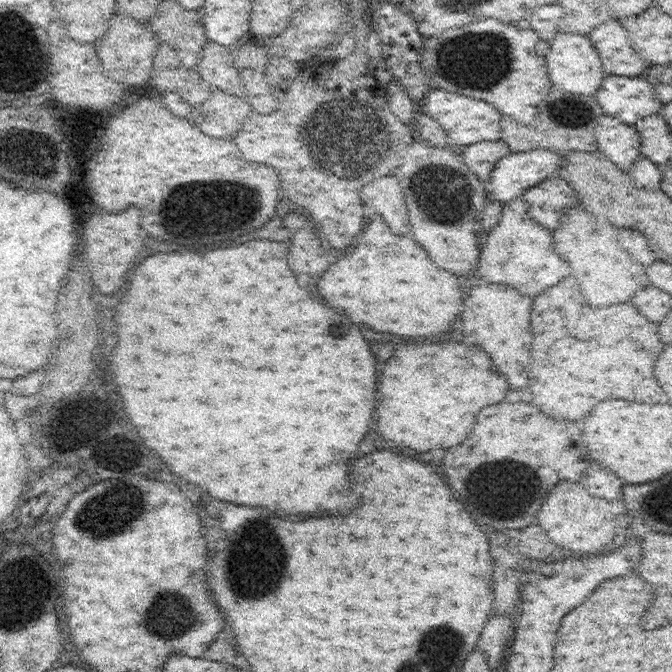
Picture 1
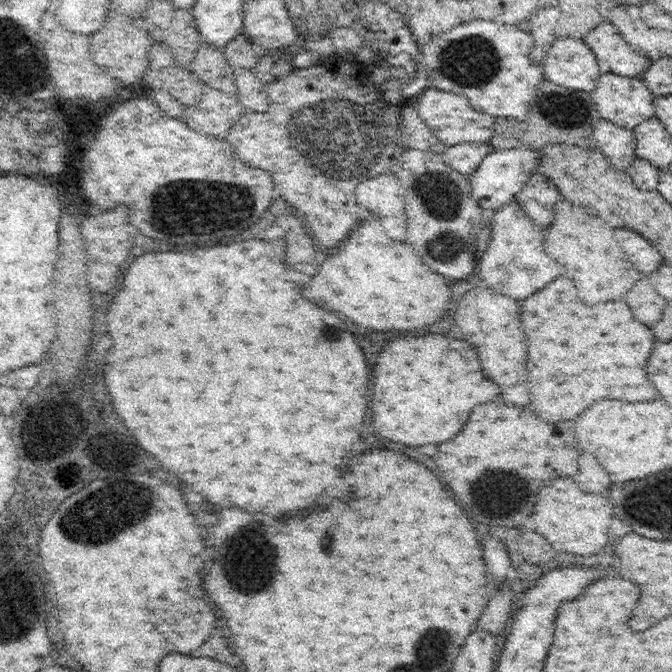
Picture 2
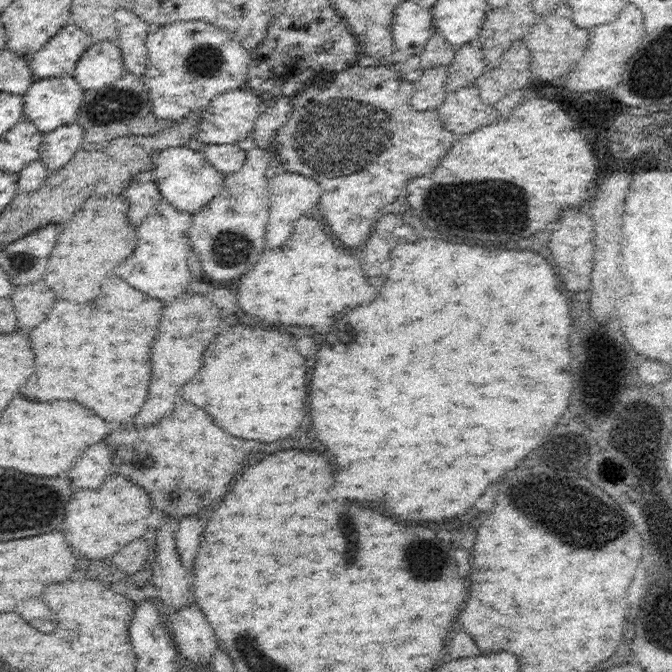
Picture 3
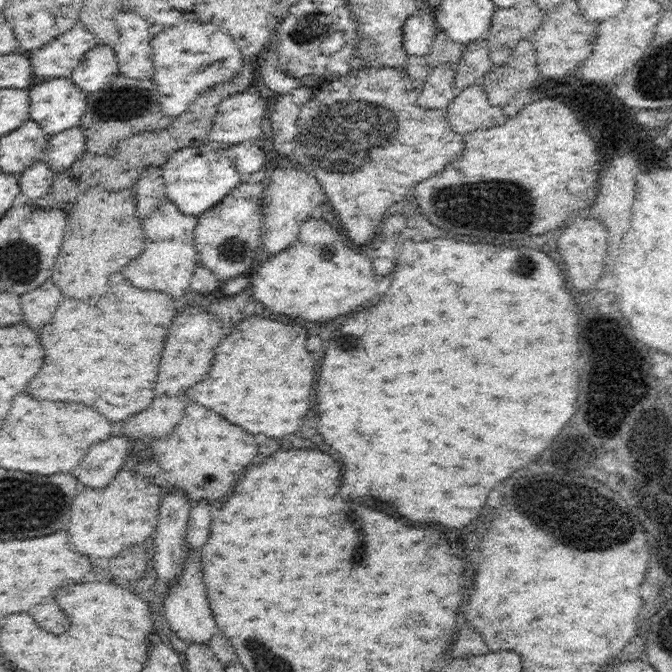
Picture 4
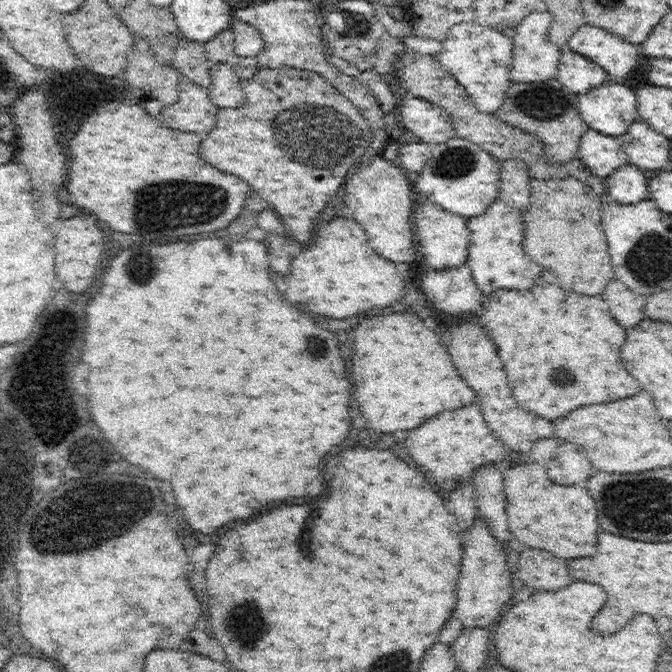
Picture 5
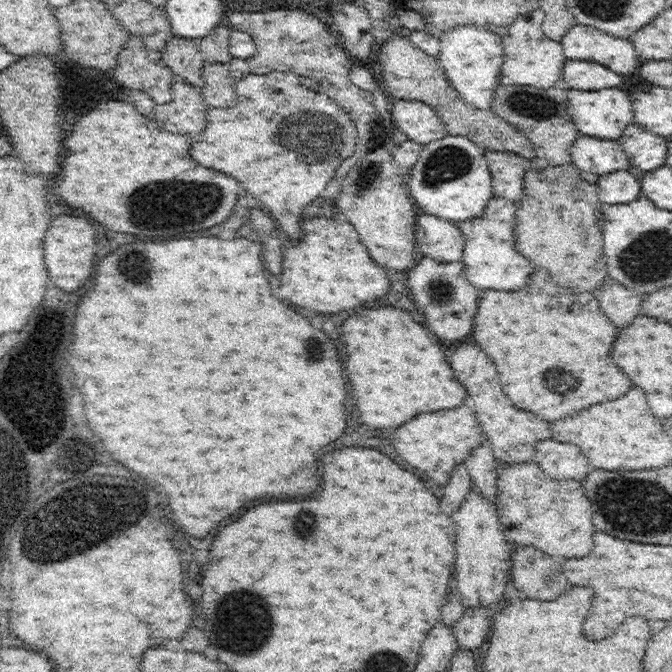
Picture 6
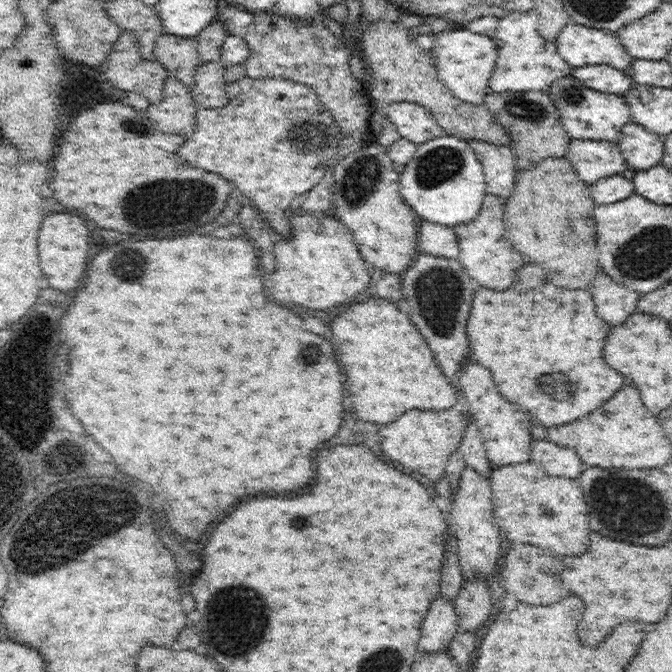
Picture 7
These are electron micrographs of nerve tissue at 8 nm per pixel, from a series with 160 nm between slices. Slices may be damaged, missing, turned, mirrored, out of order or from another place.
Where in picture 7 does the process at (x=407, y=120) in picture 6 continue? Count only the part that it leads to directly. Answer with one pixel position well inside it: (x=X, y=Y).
(x=413, y=121)

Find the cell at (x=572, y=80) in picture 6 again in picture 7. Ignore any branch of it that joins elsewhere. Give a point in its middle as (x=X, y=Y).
(x=602, y=77)

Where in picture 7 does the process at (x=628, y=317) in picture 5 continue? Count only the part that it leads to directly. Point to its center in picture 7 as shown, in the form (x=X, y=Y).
(x=614, y=302)

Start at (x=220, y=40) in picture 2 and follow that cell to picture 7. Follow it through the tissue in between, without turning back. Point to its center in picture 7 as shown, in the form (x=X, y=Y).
(x=183, y=11)

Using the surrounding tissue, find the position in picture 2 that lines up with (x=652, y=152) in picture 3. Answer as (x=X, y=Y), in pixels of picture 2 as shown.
(x=19, y=152)

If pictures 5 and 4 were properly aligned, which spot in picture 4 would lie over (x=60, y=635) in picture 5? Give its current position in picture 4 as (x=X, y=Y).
(x=611, y=635)

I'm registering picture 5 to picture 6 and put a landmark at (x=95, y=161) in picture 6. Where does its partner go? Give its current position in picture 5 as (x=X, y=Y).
(x=95, y=161)

